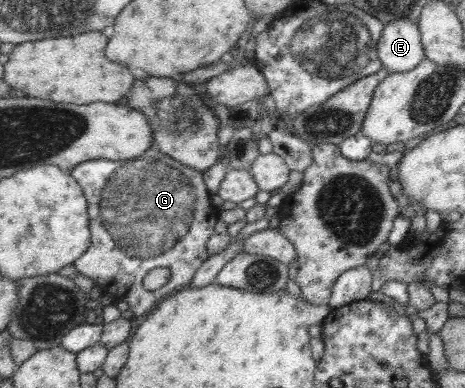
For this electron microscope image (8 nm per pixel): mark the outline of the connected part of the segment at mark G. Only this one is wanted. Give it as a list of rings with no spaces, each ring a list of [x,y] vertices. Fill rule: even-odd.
[[[150,148],[146,152],[142,152],[140,156],[136,156],[134,159],[129,160],[87,160],[83,163],[77,164],[74,168],[71,168],[69,173],[74,177],[74,180],[82,186],[82,190],[86,192],[86,200],[88,200],[88,217],[90,217],[90,232],[92,232],[92,246],[88,252],[84,252],[84,256],[80,256],[72,266],[76,268],[77,272],[82,276],[88,276],[94,283],[100,287],[103,295],[111,296],[114,302],[126,302],[134,313],[134,317],[139,317],[148,314],[158,306],[158,300],[161,302],[167,299],[170,295],[176,292],[182,291],[182,282],[184,285],[190,285],[193,280],[196,269],[209,257],[206,250],[206,244],[208,239],[215,233],[214,226],[218,218],[219,207],[212,205],[210,201],[211,193],[208,191],[206,184],[204,183],[203,171],[190,168],[181,161],[173,159],[171,156],[160,152],[156,148]],[[153,268],[169,268],[171,275],[167,284],[164,284],[162,288],[150,292],[143,286],[144,276],[150,272]]]

